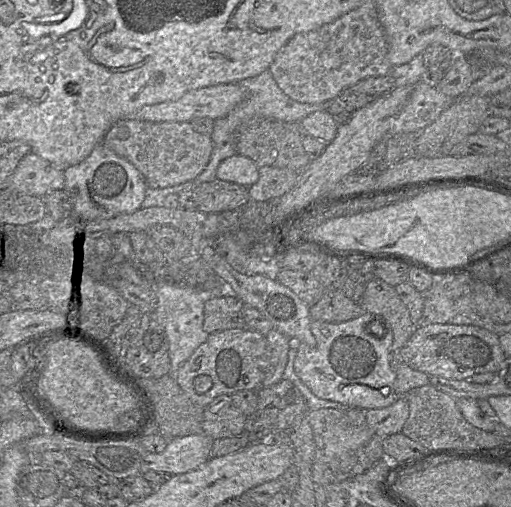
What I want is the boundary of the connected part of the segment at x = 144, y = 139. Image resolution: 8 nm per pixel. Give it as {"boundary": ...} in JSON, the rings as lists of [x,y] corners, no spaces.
{"boundary":[[[120,120],[103,138],[103,145],[132,163],[151,188],[166,188],[194,180],[207,166],[213,149],[210,136],[196,132],[189,122],[150,122]]]}

